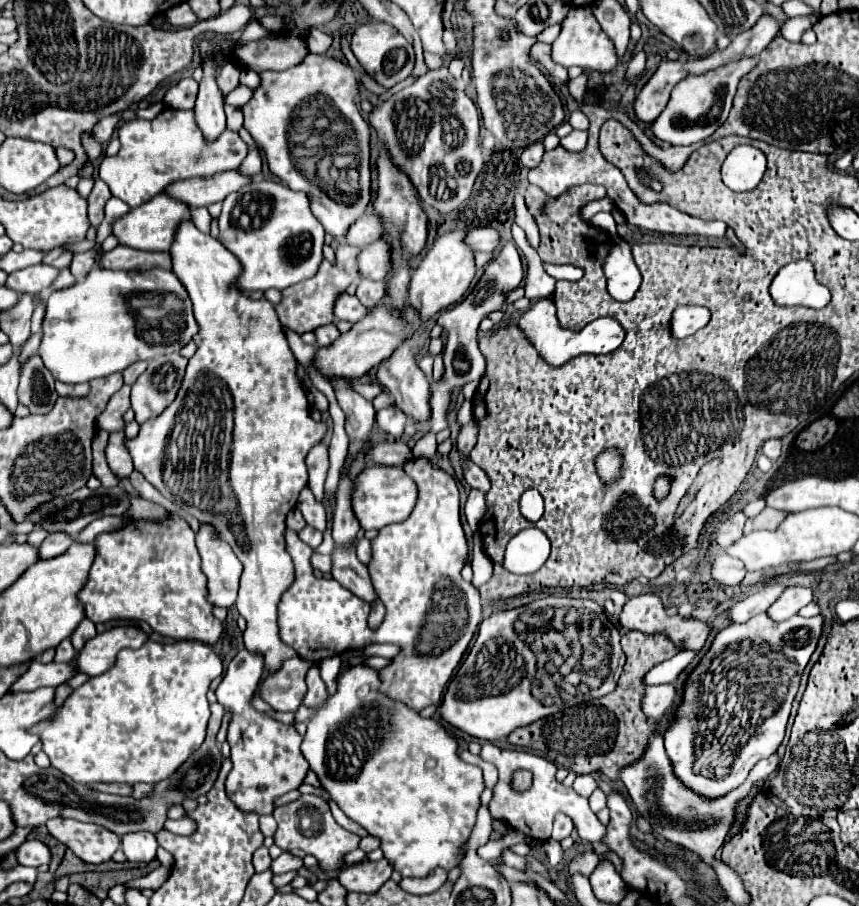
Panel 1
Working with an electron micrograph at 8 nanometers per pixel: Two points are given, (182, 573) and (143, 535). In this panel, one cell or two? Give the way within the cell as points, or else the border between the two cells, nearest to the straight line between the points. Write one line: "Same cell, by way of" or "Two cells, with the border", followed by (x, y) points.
Same cell, by way of (184, 571)

